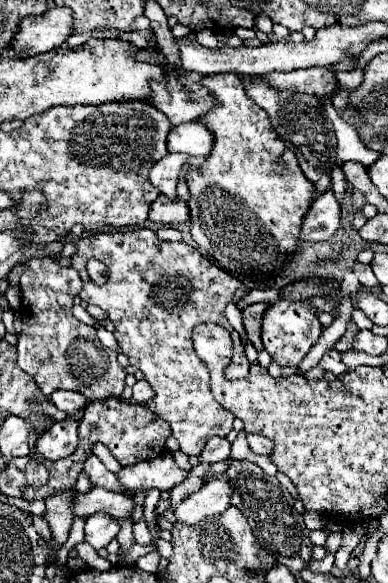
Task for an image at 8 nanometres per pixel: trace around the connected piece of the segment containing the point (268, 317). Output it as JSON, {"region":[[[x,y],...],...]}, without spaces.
{"region":[[[281,298],[275,304],[267,308],[263,314],[263,326],[261,326],[261,340],[263,348],[269,352],[269,356],[281,364],[281,366],[297,366],[303,356],[309,352],[309,348],[317,342],[323,326],[319,318],[315,316],[317,308],[307,300],[289,300]]]}

